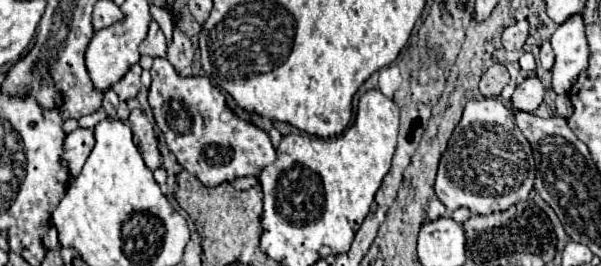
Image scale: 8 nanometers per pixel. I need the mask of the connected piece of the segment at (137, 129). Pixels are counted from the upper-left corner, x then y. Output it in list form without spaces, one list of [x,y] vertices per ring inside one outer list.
[[[134,109],[130,113],[130,125],[132,125],[132,135],[134,135],[134,143],[146,163],[148,169],[156,169],[162,165],[160,161],[160,151],[158,151],[158,139],[154,133],[152,123],[146,119],[146,115],[140,109]]]

